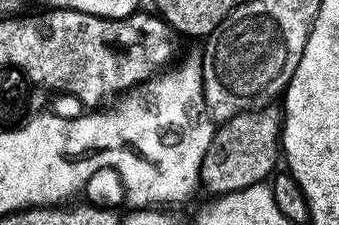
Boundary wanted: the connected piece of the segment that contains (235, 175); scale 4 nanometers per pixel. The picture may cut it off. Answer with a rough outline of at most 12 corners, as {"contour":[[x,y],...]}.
{"contour":[[281,107],[239,111],[213,133],[203,183],[261,185],[282,158]]}

